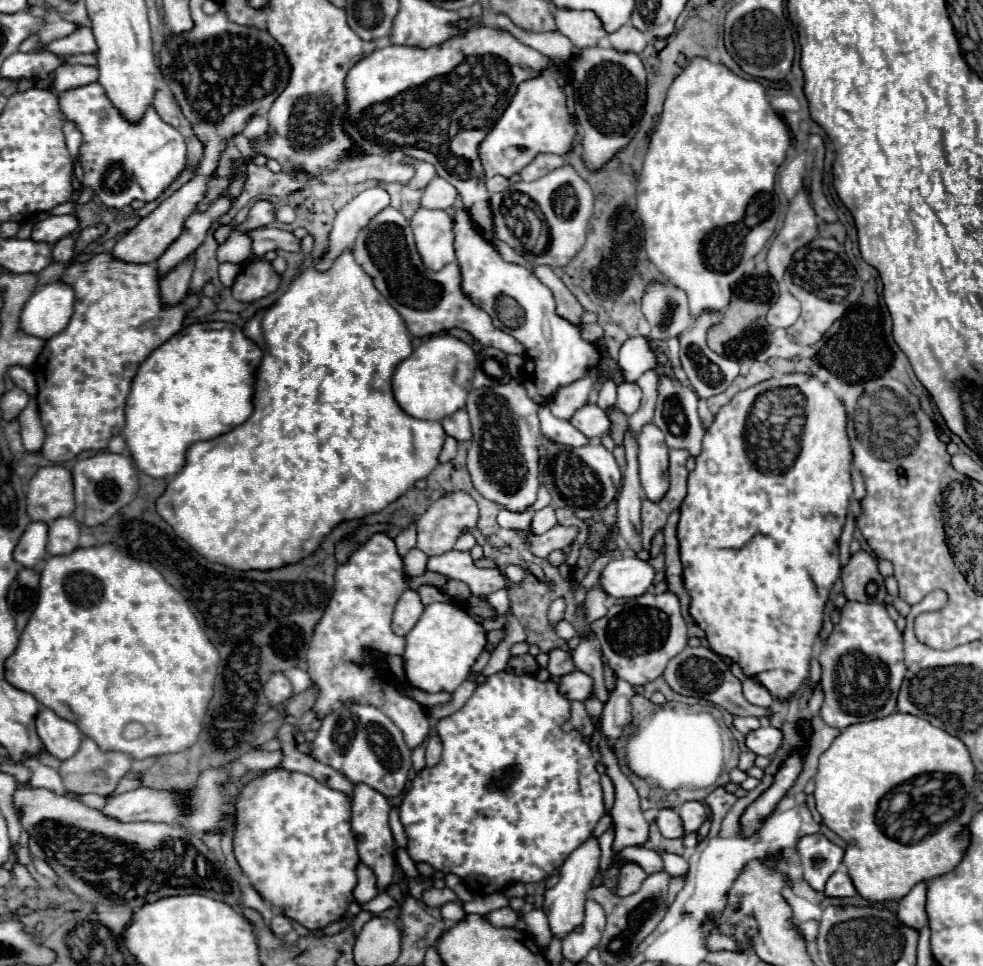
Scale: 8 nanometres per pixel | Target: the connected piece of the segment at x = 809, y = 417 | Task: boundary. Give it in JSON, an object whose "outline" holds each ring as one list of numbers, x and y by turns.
{"outline":[[794,372,794,374,782,374,776,378,770,378,748,390,742,390,726,406,722,406,712,426,704,434,702,452,696,458,696,468,688,476,688,494,680,506,682,516,678,522,678,540,680,540,680,558,684,566,684,586,692,598,690,614,698,622,698,626,706,632,708,644,712,650,716,650,716,654,728,656,734,662,738,662,744,674,752,678,760,678,760,682,764,682,764,686,768,686,768,690,772,690,772,694,778,698,786,698,792,692,796,692,796,688,808,676,812,646,822,628,822,616,826,606,818,590,832,590,832,584,840,576,836,542,842,534,848,502,852,498,850,468,852,468,852,448,846,434,846,408,842,400,836,396,836,392,828,384,820,382,816,376]]}

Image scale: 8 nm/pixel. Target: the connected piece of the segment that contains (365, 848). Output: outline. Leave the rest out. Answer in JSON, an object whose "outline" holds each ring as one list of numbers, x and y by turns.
{"outline":[[354,786,354,802,352,802,352,832,358,842,360,860,376,874,376,886,384,892,392,884,394,876,394,838,388,826,388,800,372,790,370,786]]}

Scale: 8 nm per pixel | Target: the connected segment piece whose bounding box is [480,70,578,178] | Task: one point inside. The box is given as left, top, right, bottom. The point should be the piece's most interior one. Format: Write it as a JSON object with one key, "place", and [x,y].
{"place":[536,121]}

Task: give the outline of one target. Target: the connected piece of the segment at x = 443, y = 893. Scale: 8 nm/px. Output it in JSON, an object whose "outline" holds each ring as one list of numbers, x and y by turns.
{"outline":[[428,888,422,892,422,902,426,906,442,906,454,900,458,900,458,896,450,888]]}

